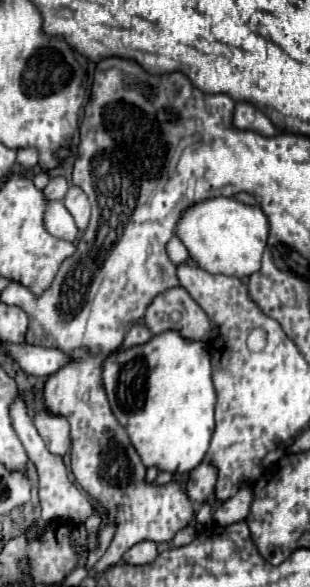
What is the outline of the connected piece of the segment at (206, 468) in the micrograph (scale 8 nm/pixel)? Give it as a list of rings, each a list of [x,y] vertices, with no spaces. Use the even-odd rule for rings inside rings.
[[[204,459],[194,471],[190,471],[190,477],[186,483],[188,497],[196,503],[208,501],[214,493],[216,479],[218,479],[218,469],[208,459]]]

